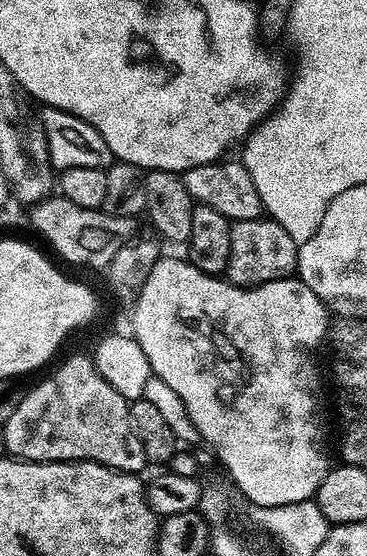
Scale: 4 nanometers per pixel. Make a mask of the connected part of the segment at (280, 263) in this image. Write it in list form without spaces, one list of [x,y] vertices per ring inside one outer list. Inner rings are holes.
[[[263,215],[256,219],[233,222],[230,230],[232,231],[232,255],[228,259],[228,267],[224,274],[225,280],[229,281],[230,284],[250,289],[254,285],[279,281],[281,277],[289,277],[295,272],[298,264],[299,242],[294,241],[292,235],[288,235],[288,231],[284,231],[284,227],[280,227],[280,223],[276,223],[269,216]]]

